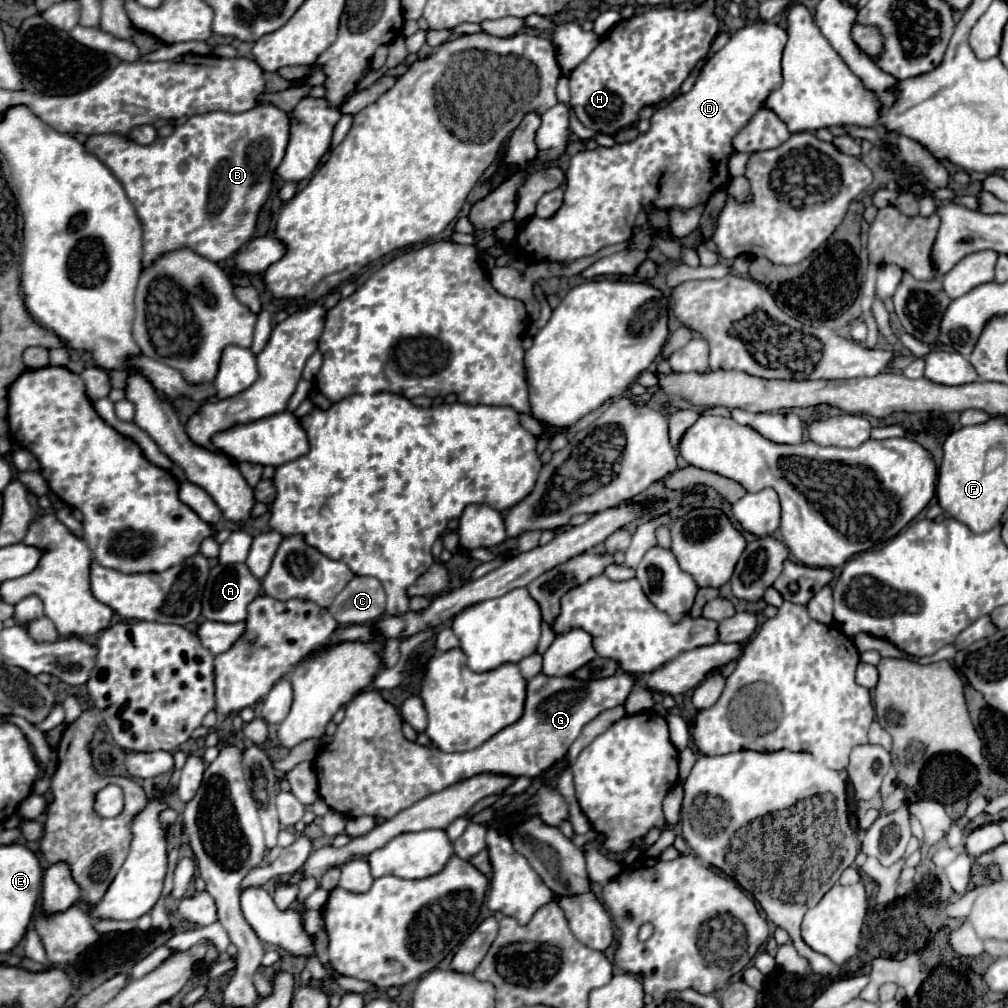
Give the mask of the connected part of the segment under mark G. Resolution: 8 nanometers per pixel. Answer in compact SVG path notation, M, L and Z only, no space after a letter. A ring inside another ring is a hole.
M625 671L593 683L541 673L527 683L523 717L483 745L463 753L443 753L437 747L407 741L401 733L403 721L399 711L387 703L379 691L363 691L345 705L345 719L337 725L333 741L315 757L319 795L331 809L345 817L371 815L385 821L419 799L477 773L491 771L513 777L537 777L567 755L569 745L579 737L583 725L599 713L623 705L635 681L637 677Z

